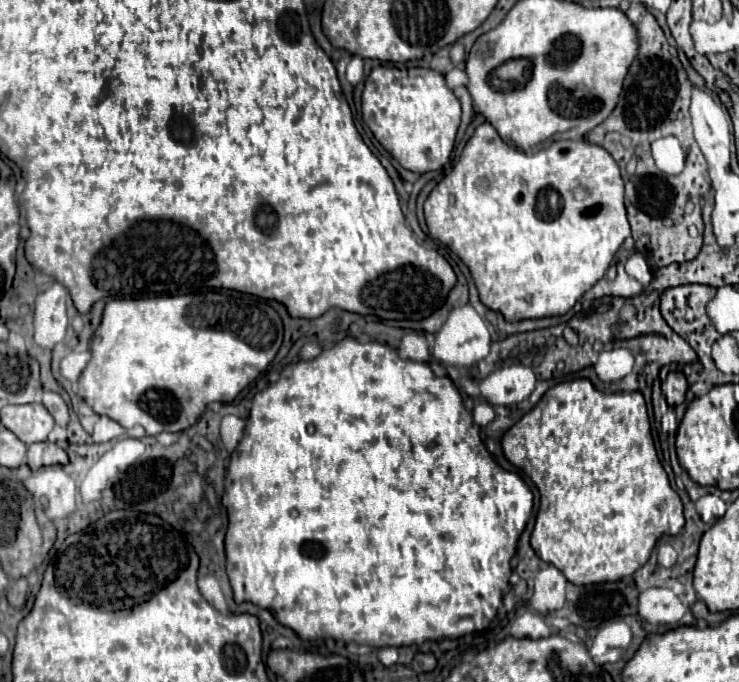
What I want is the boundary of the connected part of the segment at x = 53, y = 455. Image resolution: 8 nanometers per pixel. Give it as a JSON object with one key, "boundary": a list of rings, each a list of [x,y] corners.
{"boundary":[[[37,442],[37,444],[31,444],[27,450],[27,464],[31,470],[37,470],[49,464],[67,464],[67,462],[69,462],[67,452],[51,442]]]}

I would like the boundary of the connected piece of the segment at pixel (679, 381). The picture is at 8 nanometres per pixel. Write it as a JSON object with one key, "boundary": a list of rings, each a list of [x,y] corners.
{"boundary":[[[681,371],[670,372],[661,384],[662,393],[670,407],[681,404],[688,389],[688,381]]]}

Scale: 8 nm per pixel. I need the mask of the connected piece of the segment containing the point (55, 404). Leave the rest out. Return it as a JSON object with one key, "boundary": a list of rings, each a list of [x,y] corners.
{"boundary":[[[43,392],[43,406],[51,412],[51,416],[55,418],[55,422],[59,426],[67,426],[69,422],[69,408],[65,404],[65,400],[61,398],[61,394],[57,392]]]}

